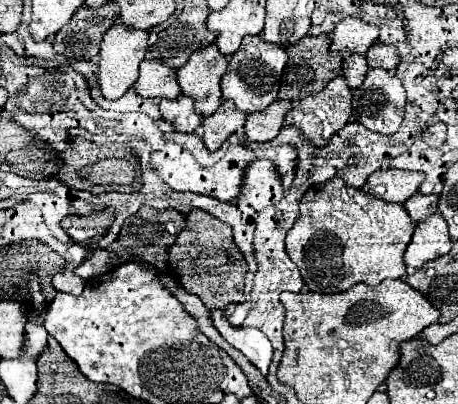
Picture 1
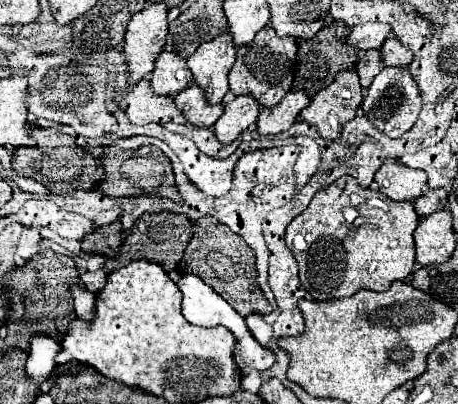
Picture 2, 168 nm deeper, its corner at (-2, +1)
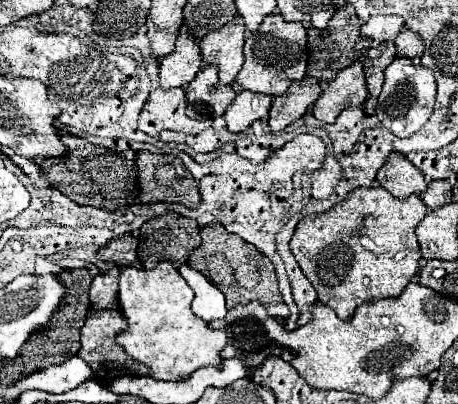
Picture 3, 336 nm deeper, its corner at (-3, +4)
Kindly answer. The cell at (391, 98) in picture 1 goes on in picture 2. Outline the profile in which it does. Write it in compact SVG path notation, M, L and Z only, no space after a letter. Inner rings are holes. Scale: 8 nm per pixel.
M383 67L381 73L373 79L371 87L367 89L367 95L361 103L361 109L365 113L365 117L379 129L383 131L385 135L389 137L399 137L403 135L405 131L409 131L415 121L417 121L417 115L421 111L421 97L419 97L419 91L417 91L417 85L415 81L411 79L411 73L407 69L401 69L401 67Z

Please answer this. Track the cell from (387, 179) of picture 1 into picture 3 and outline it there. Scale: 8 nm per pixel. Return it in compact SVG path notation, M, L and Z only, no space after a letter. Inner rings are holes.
M392 152L386 158L376 180L396 198L408 198L410 194L422 194L426 190L422 172L400 152Z

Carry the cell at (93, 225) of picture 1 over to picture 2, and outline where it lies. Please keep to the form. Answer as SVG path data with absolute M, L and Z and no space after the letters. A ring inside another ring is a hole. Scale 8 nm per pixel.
M113 221L103 227L95 227L93 233L87 233L81 241L81 249L85 253L103 253L107 257L117 255L117 249L121 245L121 223Z

